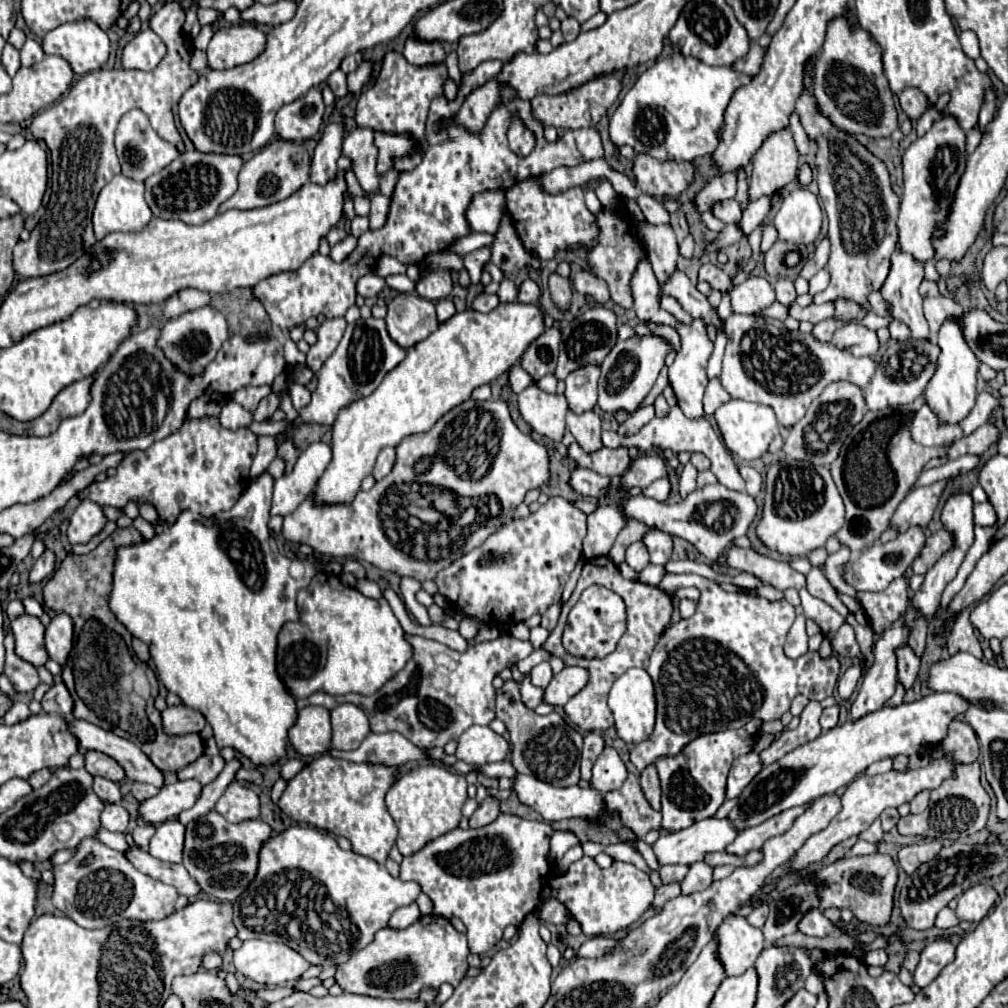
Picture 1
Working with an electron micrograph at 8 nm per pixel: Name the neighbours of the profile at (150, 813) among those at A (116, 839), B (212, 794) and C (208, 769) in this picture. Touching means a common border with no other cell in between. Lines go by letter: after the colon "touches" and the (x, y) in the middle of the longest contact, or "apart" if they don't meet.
A: apart
B: touches (193, 804)
C: touches (194, 780)

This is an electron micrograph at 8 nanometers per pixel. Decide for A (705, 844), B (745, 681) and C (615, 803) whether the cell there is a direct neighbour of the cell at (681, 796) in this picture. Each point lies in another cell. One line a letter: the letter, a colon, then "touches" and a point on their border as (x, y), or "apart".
A: touches (687, 826)
B: touches (708, 733)
C: touches (660, 820)

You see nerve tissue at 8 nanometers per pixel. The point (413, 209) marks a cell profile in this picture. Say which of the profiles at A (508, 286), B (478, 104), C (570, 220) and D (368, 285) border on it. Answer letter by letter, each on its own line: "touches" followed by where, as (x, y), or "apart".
A: apart
B: touches (489, 110)
C: touches (521, 182)
D: touches (359, 278)

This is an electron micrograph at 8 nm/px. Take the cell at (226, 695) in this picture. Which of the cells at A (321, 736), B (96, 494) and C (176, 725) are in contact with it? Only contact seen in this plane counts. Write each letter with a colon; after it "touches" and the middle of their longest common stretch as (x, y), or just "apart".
A: touches (289, 728)
B: touches (207, 516)
C: touches (196, 710)

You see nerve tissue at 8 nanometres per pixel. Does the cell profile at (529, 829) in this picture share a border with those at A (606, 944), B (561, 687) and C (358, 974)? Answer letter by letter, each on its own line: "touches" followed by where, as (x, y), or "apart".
A: touches (599, 935)
B: apart
C: touches (467, 941)

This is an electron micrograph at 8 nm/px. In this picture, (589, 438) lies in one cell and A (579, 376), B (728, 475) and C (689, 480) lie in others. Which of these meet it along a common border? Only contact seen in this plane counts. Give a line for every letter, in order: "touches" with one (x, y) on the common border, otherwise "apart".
A: touches (579, 412)
B: touches (600, 437)
C: apart

